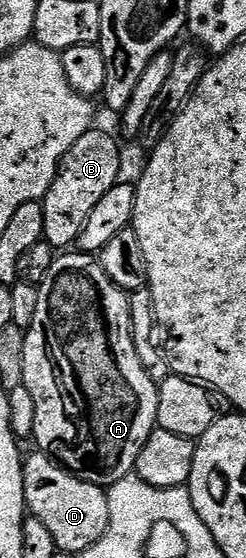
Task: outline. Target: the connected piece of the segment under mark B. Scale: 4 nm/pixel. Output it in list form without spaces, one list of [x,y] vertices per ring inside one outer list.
[[[91,129],[71,145],[71,149],[61,158],[51,189],[47,189],[41,203],[43,209],[43,239],[54,249],[69,249],[76,244],[87,217],[103,201],[108,191],[118,183],[121,175],[121,151],[117,143],[105,131]]]

